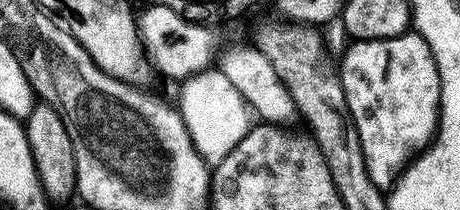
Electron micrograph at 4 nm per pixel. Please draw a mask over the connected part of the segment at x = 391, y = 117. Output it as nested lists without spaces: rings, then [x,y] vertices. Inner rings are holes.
[[[418,34],[394,36],[388,40],[361,40],[352,43],[350,48],[351,52],[347,52],[343,56],[343,76],[341,75],[343,93],[347,96],[346,111],[351,114],[351,122],[354,124],[359,135],[359,145],[363,147],[363,164],[365,165],[368,178],[380,190],[387,190],[399,179],[403,169],[432,143],[433,137],[439,127],[439,67],[435,64],[431,48],[425,42],[425,38]]]

